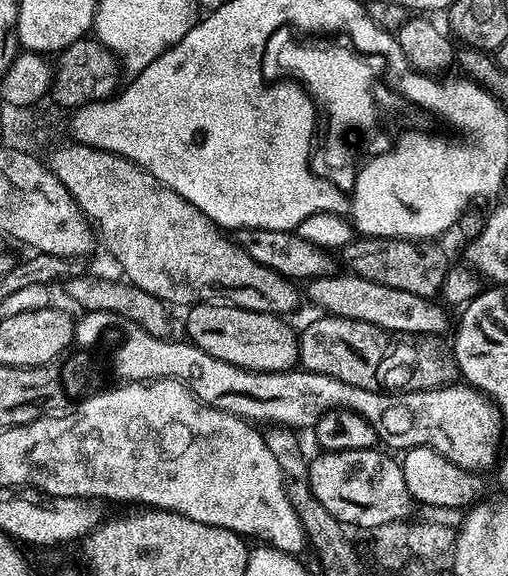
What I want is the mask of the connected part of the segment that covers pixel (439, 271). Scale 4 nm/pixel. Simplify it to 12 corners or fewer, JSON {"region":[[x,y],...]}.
{"region":[[359,236],[355,277],[431,299],[448,272],[430,239]]}

